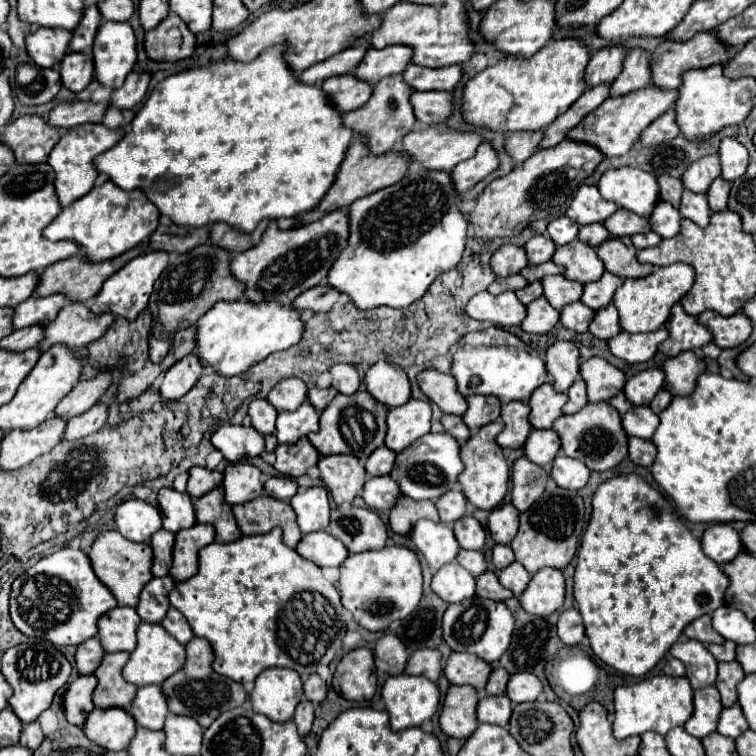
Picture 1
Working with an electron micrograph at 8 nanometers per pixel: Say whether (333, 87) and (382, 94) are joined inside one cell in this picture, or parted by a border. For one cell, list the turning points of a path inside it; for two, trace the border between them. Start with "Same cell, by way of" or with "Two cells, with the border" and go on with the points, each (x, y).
Two cells, with the border (342, 115), (346, 114), (346, 112), (351, 112), (352, 110), (361, 108), (364, 104), (366, 104), (366, 102), (370, 99), (373, 87)

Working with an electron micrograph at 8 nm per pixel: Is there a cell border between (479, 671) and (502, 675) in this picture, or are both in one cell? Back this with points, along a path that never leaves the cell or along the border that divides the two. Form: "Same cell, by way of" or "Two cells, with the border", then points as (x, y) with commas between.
Two cells, with the border (484, 694), (484, 691), (487, 686), (487, 681), (490, 679), (491, 676), (491, 669), (493, 669), (494, 666)

